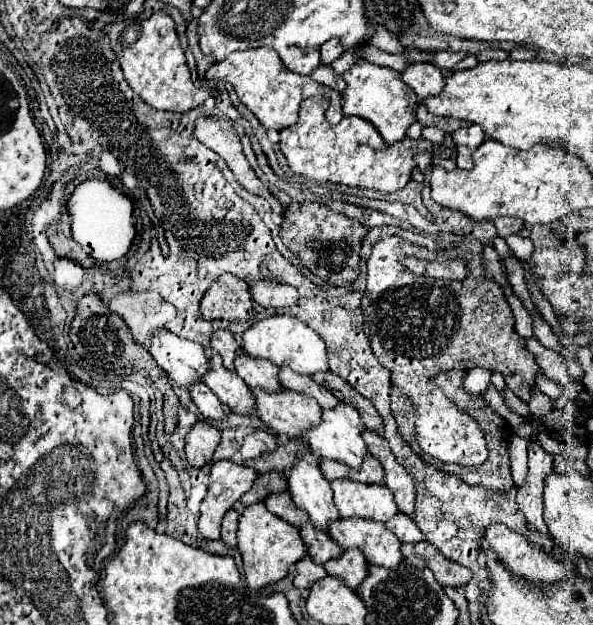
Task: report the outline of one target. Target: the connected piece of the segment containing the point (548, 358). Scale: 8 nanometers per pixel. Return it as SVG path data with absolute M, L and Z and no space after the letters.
M535 336L527 338L525 344L527 344L527 350L535 356L537 364L541 366L541 370L543 370L543 374L547 378L551 378L553 382L557 382L559 386L567 386L571 382L571 376L567 372L567 366L563 362L561 354L557 354L553 350L545 348L543 344L539 344L539 340Z

